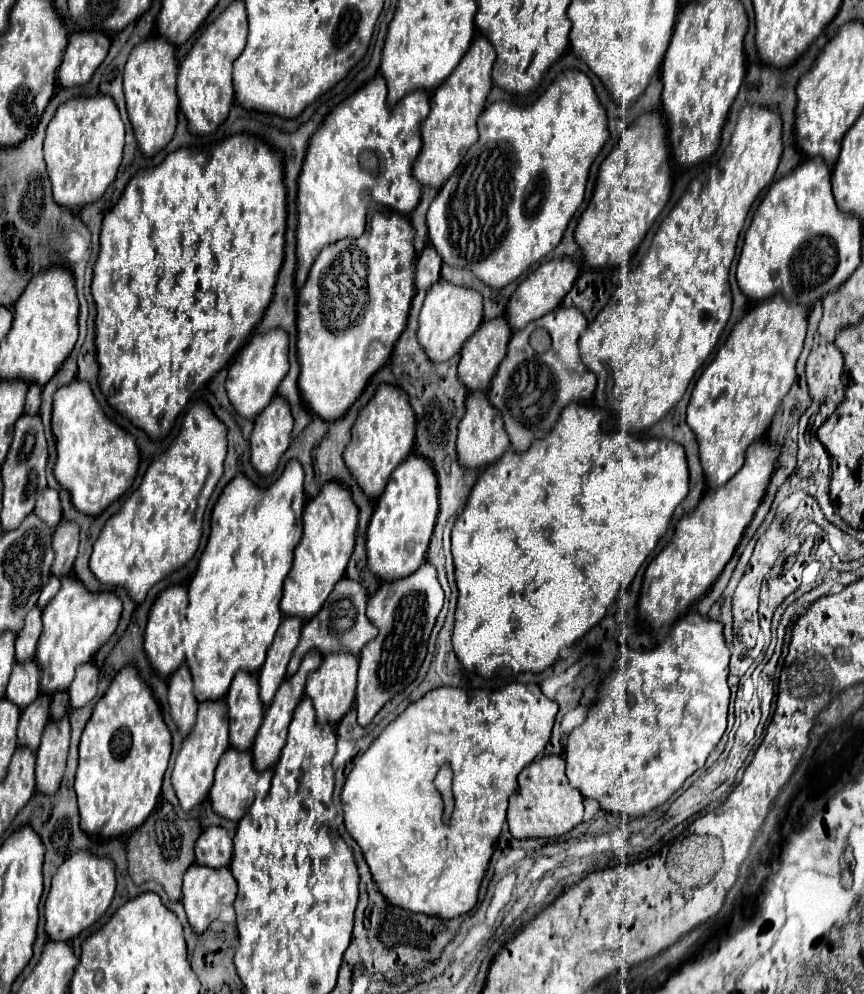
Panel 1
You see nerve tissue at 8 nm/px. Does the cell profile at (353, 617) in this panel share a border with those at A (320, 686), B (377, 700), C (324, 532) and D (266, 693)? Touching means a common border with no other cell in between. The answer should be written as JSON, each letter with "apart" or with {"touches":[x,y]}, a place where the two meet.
{"A":{"touches":[342,652]},"B":{"touches":[371,623]},"C":{"touches":[324,601]},"D":{"touches":[294,650]}}

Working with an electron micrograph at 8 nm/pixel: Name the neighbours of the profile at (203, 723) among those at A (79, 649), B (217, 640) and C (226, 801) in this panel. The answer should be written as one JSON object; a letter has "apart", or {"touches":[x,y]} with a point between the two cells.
{"A":"apart","B":{"touches":[211,700]},"C":{"touches":[214,772]}}

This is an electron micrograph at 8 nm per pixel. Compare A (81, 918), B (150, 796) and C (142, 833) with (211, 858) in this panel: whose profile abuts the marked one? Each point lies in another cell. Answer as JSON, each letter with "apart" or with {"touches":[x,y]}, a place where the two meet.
{"A":"apart","B":"apart","C":{"touches":[195,844]}}

